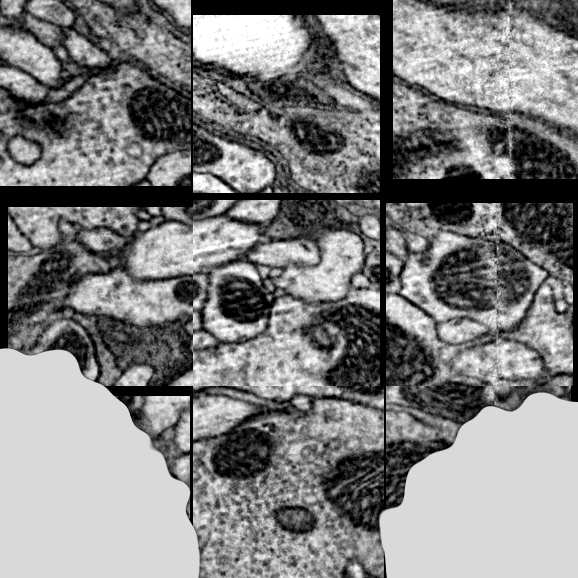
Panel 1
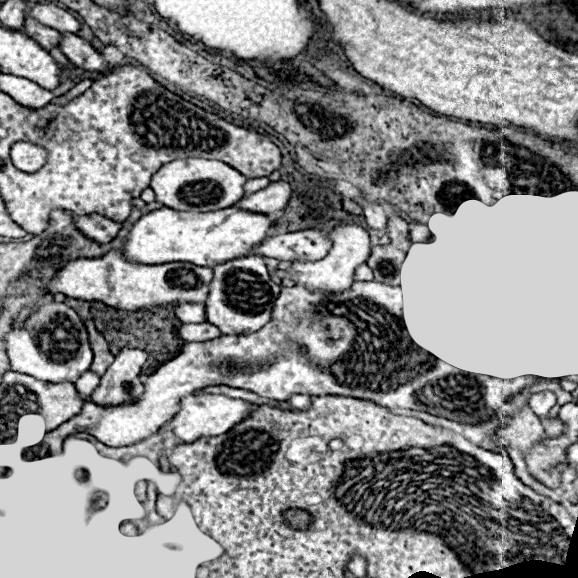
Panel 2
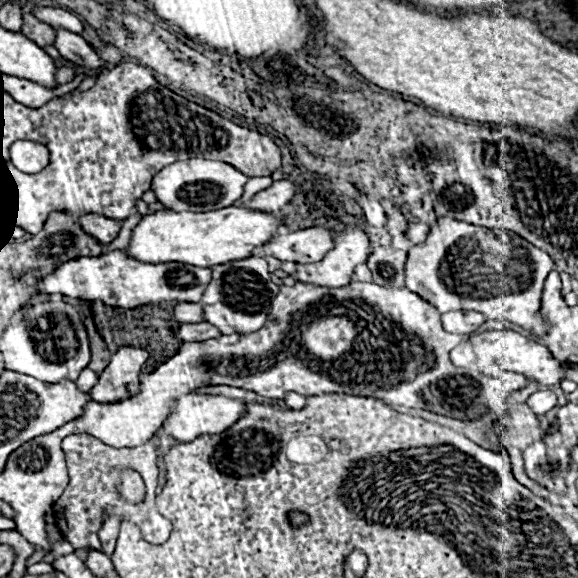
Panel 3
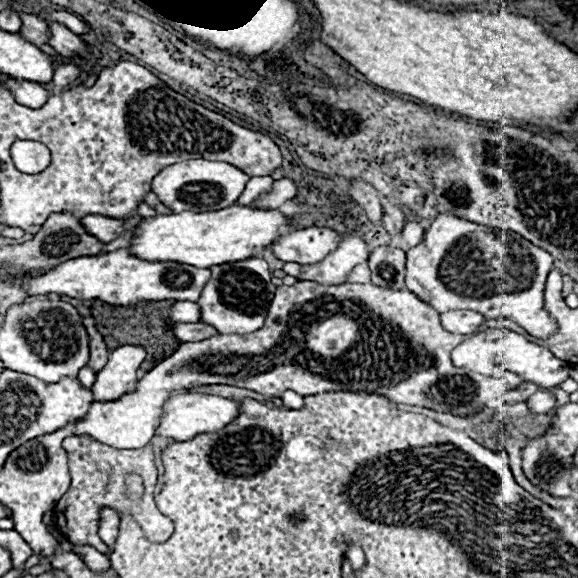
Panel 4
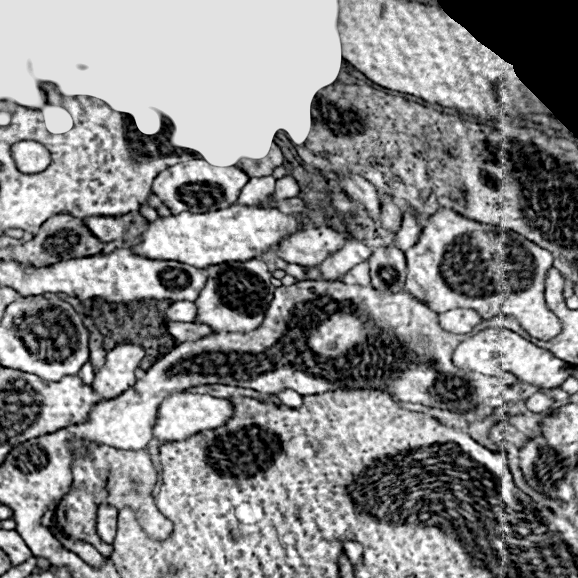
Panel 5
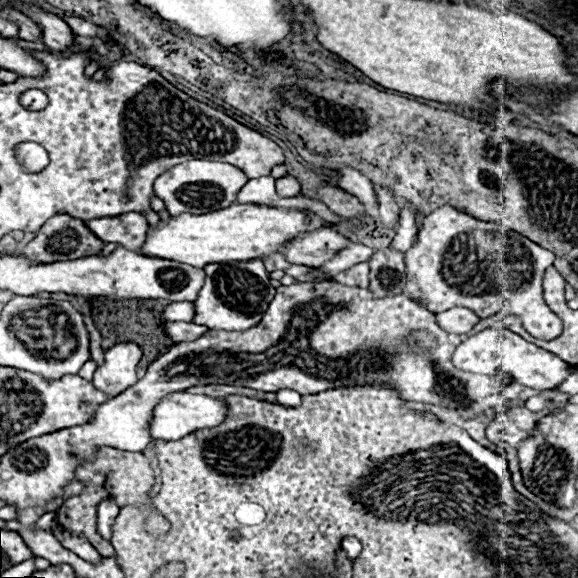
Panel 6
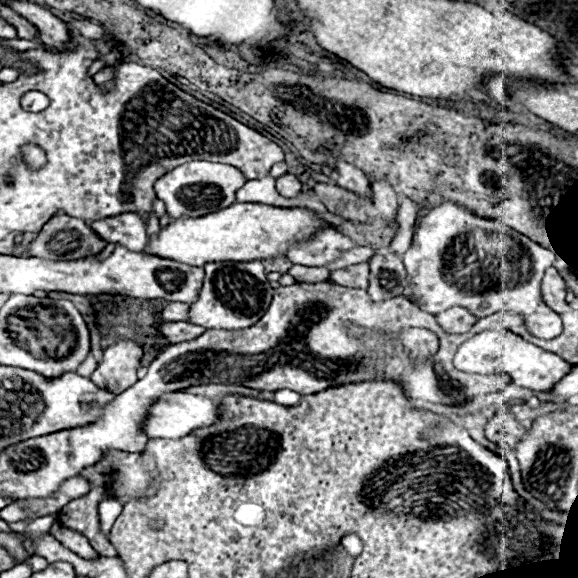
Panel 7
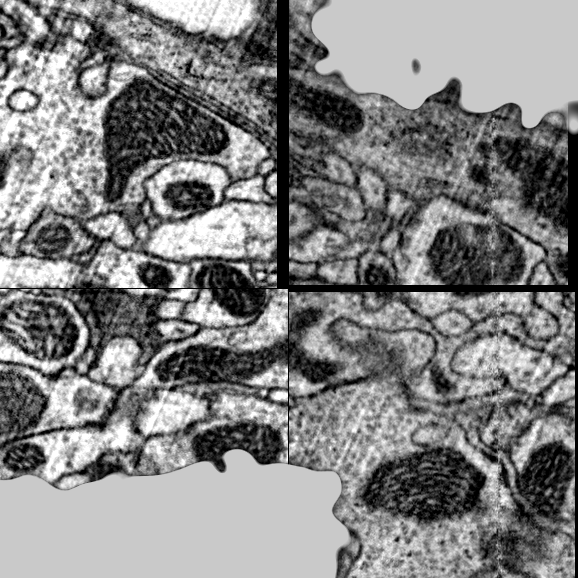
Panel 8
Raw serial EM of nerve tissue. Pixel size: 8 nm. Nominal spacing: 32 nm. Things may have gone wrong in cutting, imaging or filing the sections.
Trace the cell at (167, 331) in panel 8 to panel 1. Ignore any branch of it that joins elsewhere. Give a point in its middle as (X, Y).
(197, 340)

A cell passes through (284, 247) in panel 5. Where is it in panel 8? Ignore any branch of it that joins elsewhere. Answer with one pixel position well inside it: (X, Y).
(321, 244)

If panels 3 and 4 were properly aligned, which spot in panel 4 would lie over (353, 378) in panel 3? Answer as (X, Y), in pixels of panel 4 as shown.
(353, 378)

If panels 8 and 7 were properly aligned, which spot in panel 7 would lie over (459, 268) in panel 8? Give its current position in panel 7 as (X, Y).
(469, 272)

